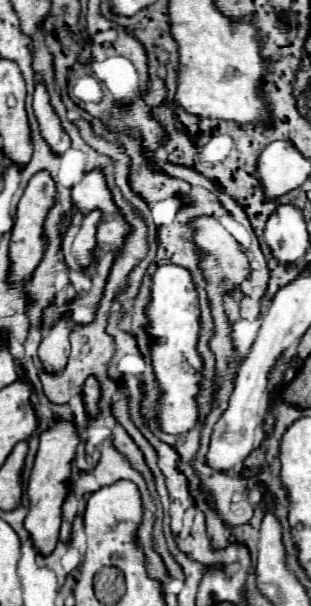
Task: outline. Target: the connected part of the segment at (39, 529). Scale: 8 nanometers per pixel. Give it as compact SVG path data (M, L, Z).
M58 421L52 425L52 429L48 429L40 435L40 447L36 451L34 467L32 467L28 489L26 489L30 509L24 519L24 529L30 533L36 553L42 557L48 557L58 543L62 503L64 503L68 491L74 487L70 461L76 457L76 447L78 447L78 431L76 431L74 423Z

